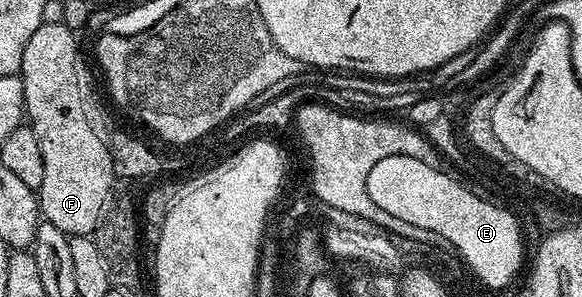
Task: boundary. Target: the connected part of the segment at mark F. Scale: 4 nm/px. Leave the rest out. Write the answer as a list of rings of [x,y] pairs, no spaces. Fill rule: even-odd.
[[[63,22],[42,23],[24,47],[20,77],[25,117],[40,140],[44,156],[44,184],[40,214],[69,236],[90,236],[98,229],[110,201],[110,162],[99,137],[87,125],[80,108],[80,63],[75,31]]]

